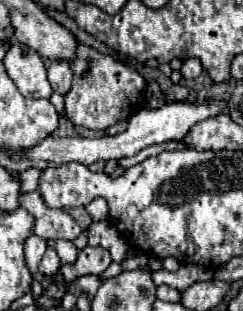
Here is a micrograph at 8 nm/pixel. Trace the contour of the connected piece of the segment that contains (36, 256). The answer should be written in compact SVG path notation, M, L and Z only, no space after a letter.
M36 234L26 238L26 242L24 242L24 256L26 256L26 266L32 272L32 276L38 274L38 264L42 260L44 252L46 252L46 240L44 238L40 238Z

